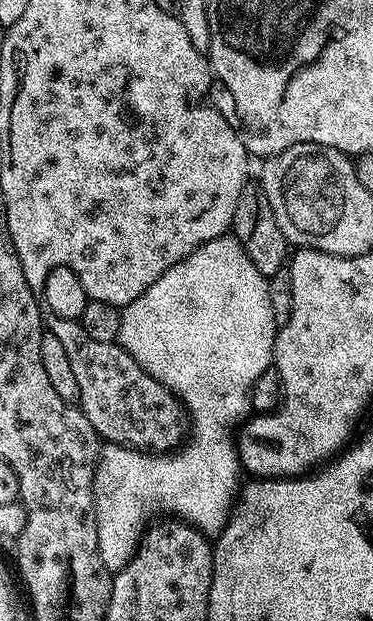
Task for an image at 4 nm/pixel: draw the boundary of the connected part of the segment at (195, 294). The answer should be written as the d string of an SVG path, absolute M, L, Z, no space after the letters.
M224 236L201 244L189 256L185 256L180 262L173 264L173 268L169 268L164 274L157 276L157 280L153 280L153 284L145 288L145 292L137 296L135 300L122 307L118 344L123 346L125 352L141 366L145 373L148 373L153 380L159 381L169 393L175 395L179 400L186 417L189 419L189 436L191 432L191 439L188 440L187 438L174 452L148 452L146 449L132 449L130 446L112 444L104 445L100 449L99 463L95 465L95 519L97 520L99 555L107 570L118 572L127 565L128 560L138 550L139 544L145 535L145 527L152 521L150 518L154 514L172 514L175 517L172 519L194 527L204 536L218 536L226 528L227 520L231 516L232 509L237 502L237 495L241 490L241 481L239 482L239 470L241 474L239 447L233 437L233 431L252 413L251 389L253 384L257 380L257 376L261 376L261 372L272 369L275 356L277 327L273 308L270 306L270 284L268 279L267 276L262 275L257 270L253 261L249 260L245 248L234 236Z

